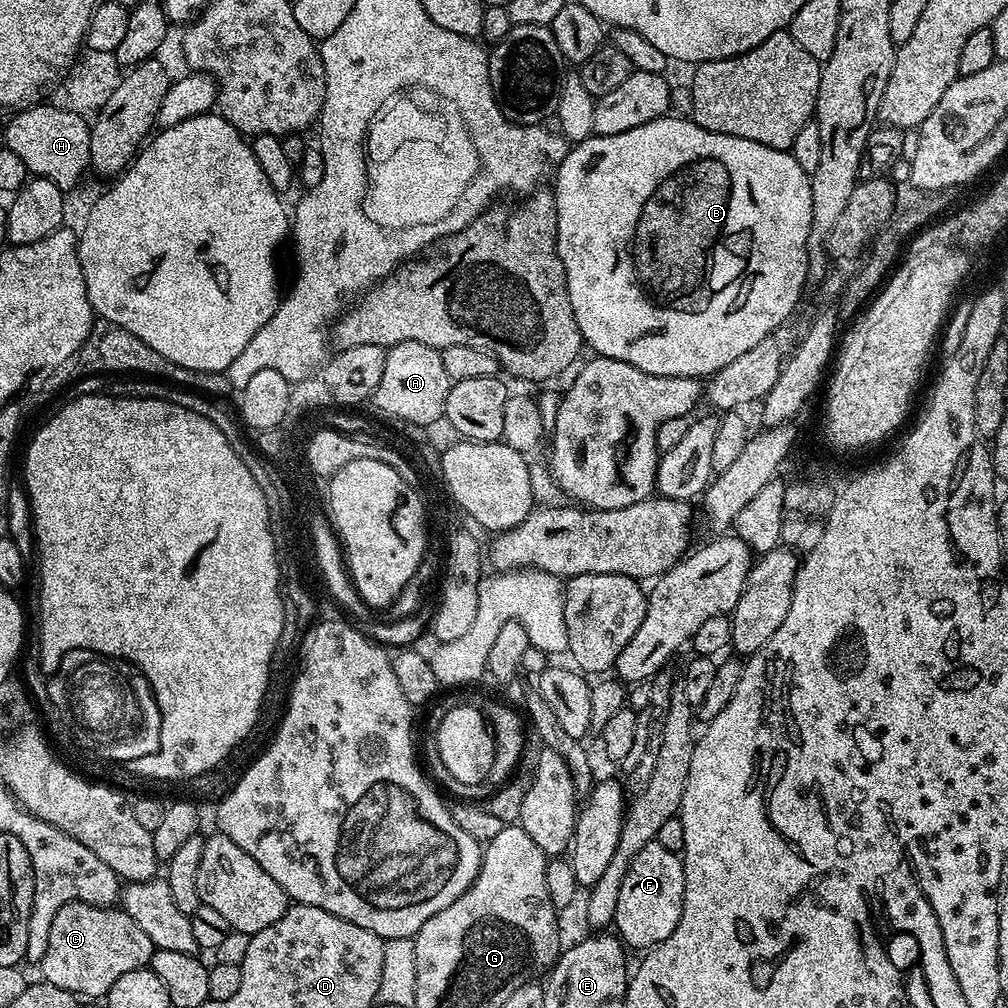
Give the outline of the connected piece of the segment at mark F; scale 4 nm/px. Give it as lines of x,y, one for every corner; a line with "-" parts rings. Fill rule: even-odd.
656,839
651,840
638,850
626,870
626,878
622,878
622,890
618,890
618,910
614,917
615,931
629,949
651,950
674,934
683,905
683,859
677,853
666,850
666,846

